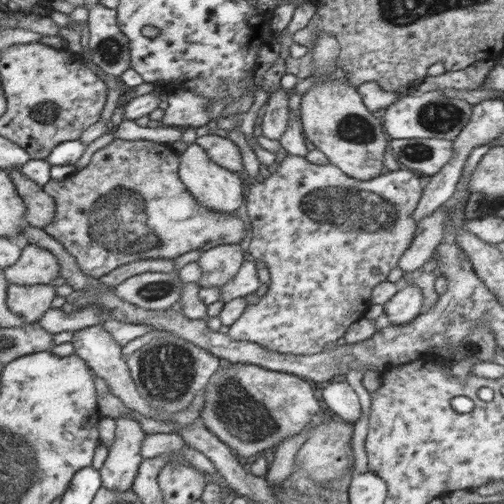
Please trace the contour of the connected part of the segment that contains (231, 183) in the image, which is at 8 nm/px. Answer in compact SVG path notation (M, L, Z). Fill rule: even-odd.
M198 144L188 146L188 149L180 155L180 180L184 182L185 188L197 198L198 202L214 212L222 214L233 214L240 210L242 204L242 186L240 178L234 172L222 168L216 164L209 154Z

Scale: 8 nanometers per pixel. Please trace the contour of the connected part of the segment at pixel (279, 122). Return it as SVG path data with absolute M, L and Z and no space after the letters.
M278 88L268 96L262 111L263 126L262 137L278 140L285 134L289 118L288 94L284 88Z

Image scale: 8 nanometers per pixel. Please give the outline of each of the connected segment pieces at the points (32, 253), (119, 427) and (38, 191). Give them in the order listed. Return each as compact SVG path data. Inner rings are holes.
M25 244L20 259L3 270L9 284L30 286L48 284L58 276L58 260L48 249Z
M129 414L119 416L115 421L116 436L99 471L108 490L126 492L133 488L134 479L144 462L143 442L146 433L142 425Z
M10 167L7 172L17 188L17 193L29 208L29 224L41 229L49 226L57 216L57 202L40 185L26 177L20 167Z

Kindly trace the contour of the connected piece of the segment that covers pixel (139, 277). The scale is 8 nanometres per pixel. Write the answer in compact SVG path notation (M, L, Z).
M144 272L131 276L114 287L116 295L138 307L166 310L178 302L183 283L178 274Z

